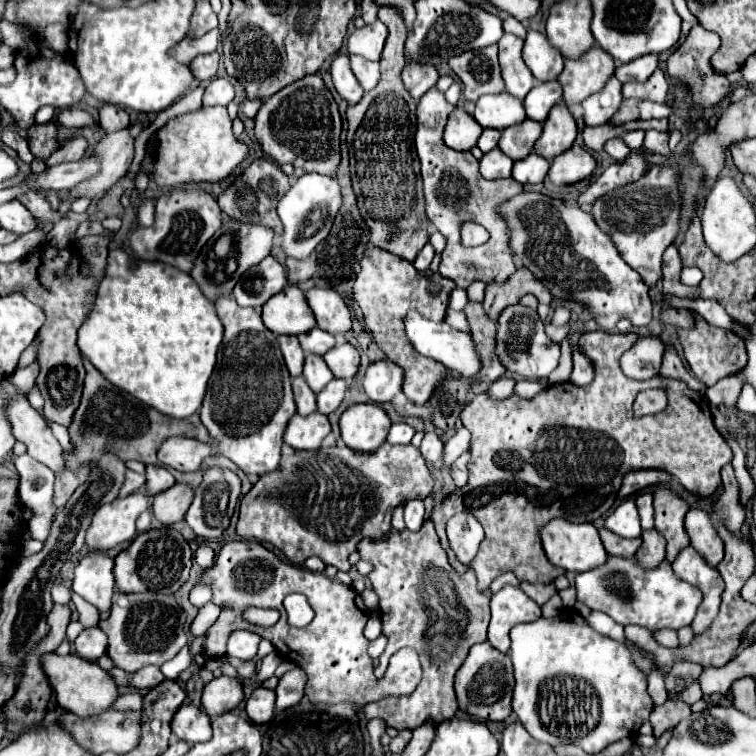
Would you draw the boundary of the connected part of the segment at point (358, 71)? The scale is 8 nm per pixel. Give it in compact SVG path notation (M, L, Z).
M351 55L351 69L353 69L357 81L361 83L361 87L365 91L371 91L379 83L379 77L381 77L379 63L373 63L373 61L367 61L363 57Z

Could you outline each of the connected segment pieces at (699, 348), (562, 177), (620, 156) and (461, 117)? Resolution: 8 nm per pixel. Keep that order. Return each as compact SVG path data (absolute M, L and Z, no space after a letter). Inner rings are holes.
M697 317L695 329L679 333L679 343L683 347L683 353L685 353L685 359L687 359L689 367L691 367L691 371L707 387L715 385L719 379L727 377L727 375L739 373L747 363L747 351L745 351L743 339L737 337L735 333L721 331L721 329L705 323L701 317ZM721 339L723 339L723 345L721 345Z
M573 145L563 155L557 155L551 161L549 179L555 185L573 185L587 179L595 171L595 159L585 147Z
M611 139L611 141L607 141L607 143L605 143L605 151L607 151L615 161L619 161L619 163L631 155L631 149L629 149L621 139Z
M455 107L447 119L443 141L447 147L453 147L457 151L469 151L477 145L479 135L483 133L483 127L461 107Z

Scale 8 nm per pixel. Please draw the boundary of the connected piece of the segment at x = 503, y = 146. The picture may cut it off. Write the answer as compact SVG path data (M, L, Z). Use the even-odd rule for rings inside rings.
M525 119L523 123L513 125L513 127L507 127L507 129L501 133L499 149L501 149L507 157L511 157L513 161L525 159L525 157L533 151L533 145L535 145L535 141L541 137L541 131L543 131L543 125L541 125L539 121Z

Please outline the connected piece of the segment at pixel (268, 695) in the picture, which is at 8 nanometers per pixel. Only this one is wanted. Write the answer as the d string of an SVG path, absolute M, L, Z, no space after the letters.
M263 685L255 687L247 699L247 715L253 723L269 723L275 715L275 691L265 689Z

